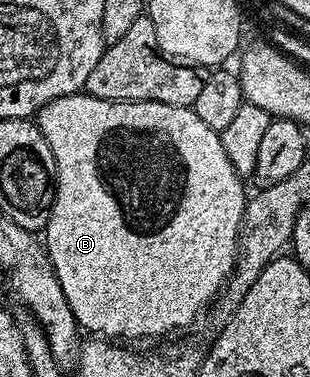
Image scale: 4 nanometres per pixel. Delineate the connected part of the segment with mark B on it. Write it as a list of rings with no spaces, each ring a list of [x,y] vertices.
[[[84,92],[48,102],[42,110],[37,111],[35,125],[43,132],[51,148],[51,156],[55,156],[57,169],[57,187],[53,207],[43,231],[43,245],[78,327],[82,331],[90,330],[90,335],[106,340],[165,338],[176,330],[187,329],[204,310],[210,309],[211,303],[228,282],[233,267],[237,265],[247,193],[241,183],[244,182],[242,175],[231,168],[231,160],[227,160],[227,152],[223,152],[220,133],[207,128],[207,124],[203,124],[203,120],[199,120],[199,116],[195,116],[193,109],[187,106],[158,102],[108,102]]]

